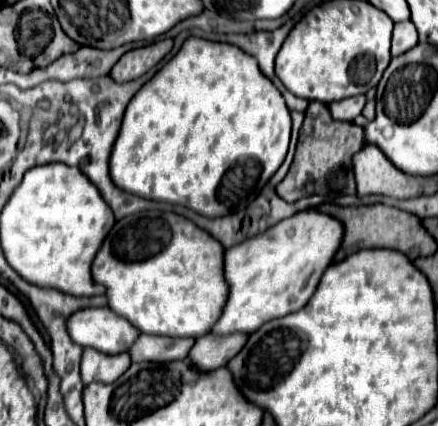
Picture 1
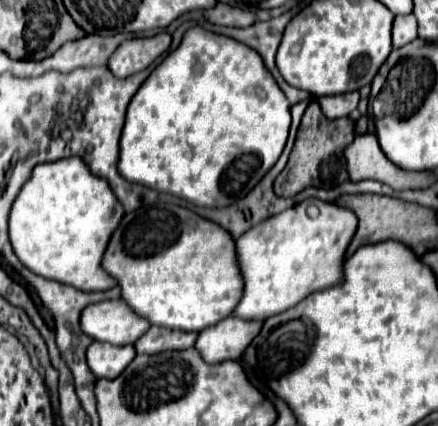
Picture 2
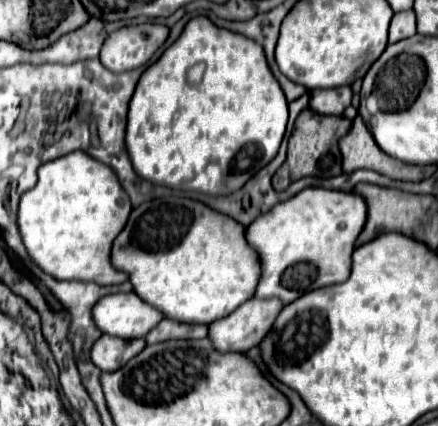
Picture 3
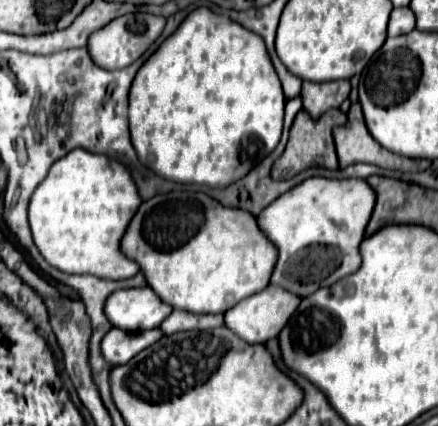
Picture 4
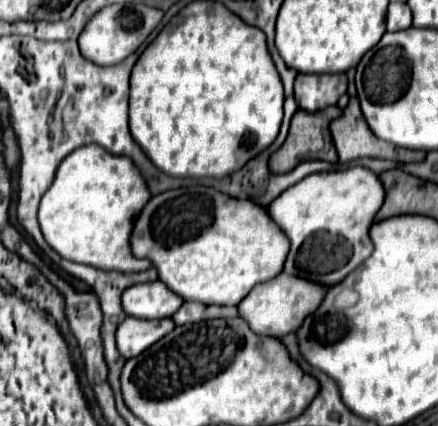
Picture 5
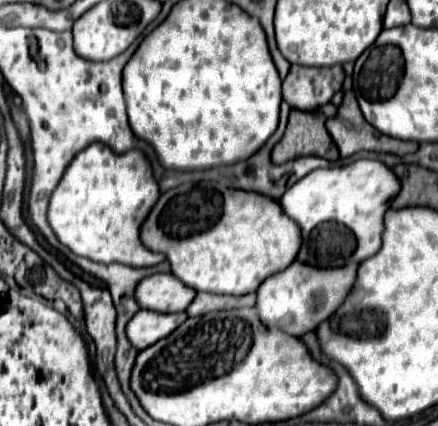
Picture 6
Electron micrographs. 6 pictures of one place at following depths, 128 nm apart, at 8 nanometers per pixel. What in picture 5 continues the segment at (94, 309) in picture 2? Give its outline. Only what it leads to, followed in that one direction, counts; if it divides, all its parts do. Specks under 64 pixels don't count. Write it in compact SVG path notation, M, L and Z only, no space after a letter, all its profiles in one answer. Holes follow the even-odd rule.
M160 280L136 284L122 292L122 310L140 320L162 320L170 318L182 304L180 296L168 292Z

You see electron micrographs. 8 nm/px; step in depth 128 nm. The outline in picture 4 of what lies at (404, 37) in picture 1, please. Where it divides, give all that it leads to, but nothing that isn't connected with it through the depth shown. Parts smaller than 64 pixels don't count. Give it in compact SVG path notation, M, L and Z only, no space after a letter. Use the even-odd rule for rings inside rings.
M394 8L388 22L388 36L402 36L416 28L414 12L410 8Z

